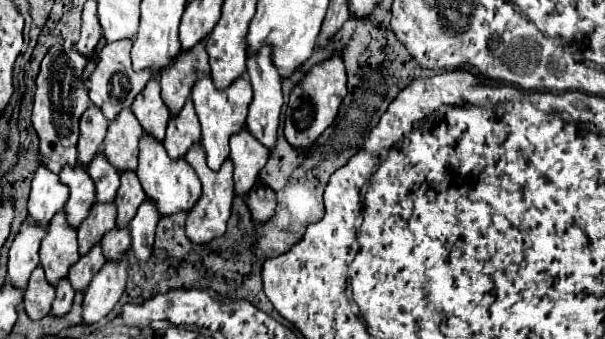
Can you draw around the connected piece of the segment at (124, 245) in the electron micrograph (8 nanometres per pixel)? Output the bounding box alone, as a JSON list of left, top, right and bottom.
[100,226,130,260]

